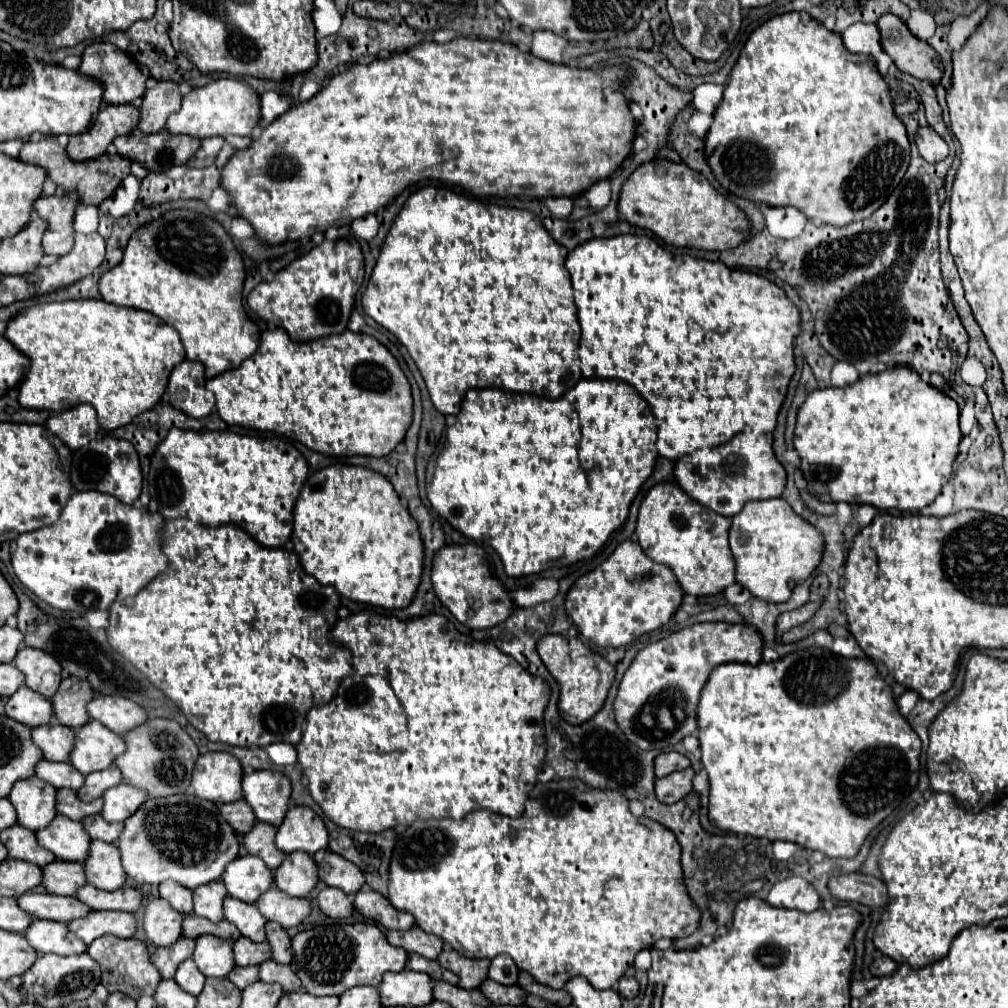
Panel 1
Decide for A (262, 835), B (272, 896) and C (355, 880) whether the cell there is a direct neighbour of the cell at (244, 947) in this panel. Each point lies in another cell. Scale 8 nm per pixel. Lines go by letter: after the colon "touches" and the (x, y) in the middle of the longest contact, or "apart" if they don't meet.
A: apart
B: apart
C: apart

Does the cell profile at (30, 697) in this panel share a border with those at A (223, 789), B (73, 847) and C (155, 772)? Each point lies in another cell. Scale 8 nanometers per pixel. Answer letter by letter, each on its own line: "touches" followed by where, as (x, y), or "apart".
A: apart
B: apart
C: apart

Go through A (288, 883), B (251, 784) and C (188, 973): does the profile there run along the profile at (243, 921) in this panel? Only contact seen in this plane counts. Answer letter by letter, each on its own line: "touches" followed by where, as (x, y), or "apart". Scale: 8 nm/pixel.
A: apart
B: apart
C: apart

